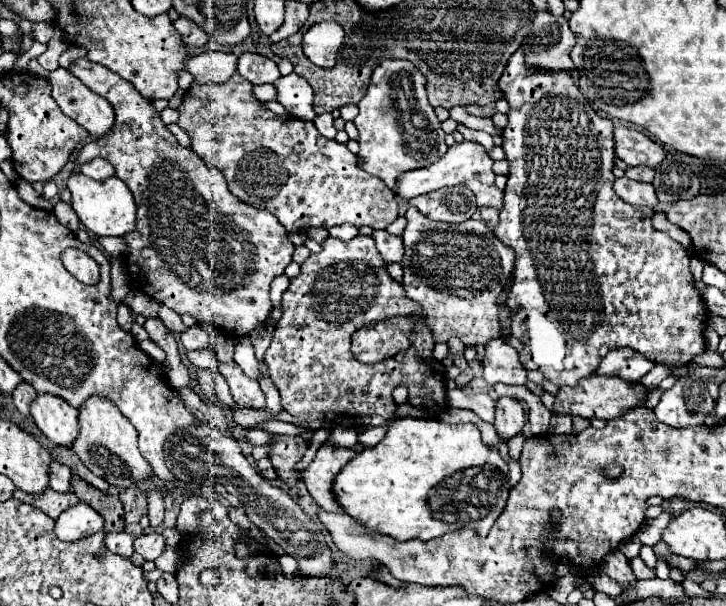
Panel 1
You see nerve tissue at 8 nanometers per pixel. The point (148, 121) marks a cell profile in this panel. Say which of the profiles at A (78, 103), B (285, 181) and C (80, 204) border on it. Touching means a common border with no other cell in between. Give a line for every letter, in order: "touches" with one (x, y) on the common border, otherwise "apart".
A: touches (101, 96)
B: touches (256, 206)
C: touches (134, 201)

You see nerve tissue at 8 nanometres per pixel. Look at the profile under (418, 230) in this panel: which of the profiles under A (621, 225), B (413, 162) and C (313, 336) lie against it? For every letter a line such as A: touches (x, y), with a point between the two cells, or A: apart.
A: touches (514, 253)
B: apart
C: touches (406, 296)

